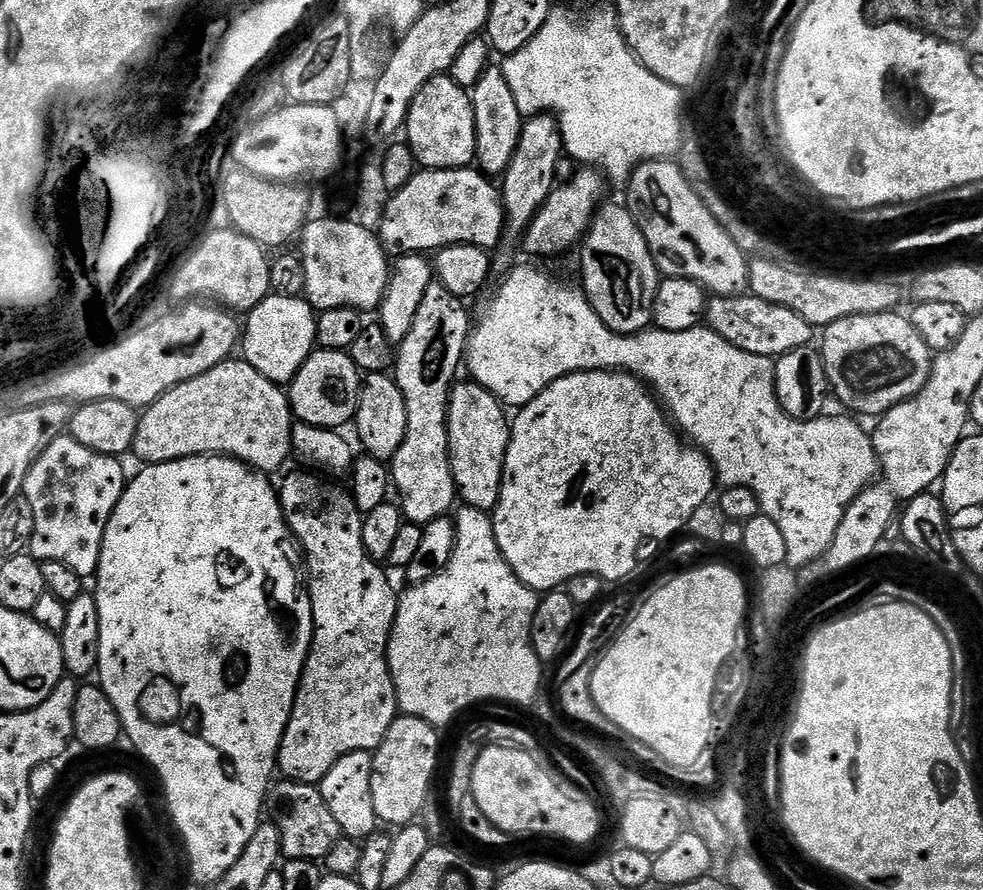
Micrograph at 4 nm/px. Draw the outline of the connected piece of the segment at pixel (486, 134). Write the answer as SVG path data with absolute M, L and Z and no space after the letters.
M489 66L484 71L482 78L471 89L472 105L474 106L475 116L475 136L476 136L476 164L485 175L500 176L505 169L510 166L514 150L517 148L518 138L521 137L524 117L518 110L517 103L514 100L514 94L510 93L509 83L504 77L504 69L500 66Z

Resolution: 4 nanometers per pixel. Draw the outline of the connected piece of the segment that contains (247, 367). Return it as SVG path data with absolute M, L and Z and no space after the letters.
M229 358L214 366L214 370L206 370L198 374L198 378L190 378L174 386L169 392L162 394L162 398L143 409L134 434L132 452L138 459L144 460L140 462L145 465L181 460L187 456L219 454L241 460L261 474L273 474L293 455L293 425L292 406L285 389L264 378L245 359Z

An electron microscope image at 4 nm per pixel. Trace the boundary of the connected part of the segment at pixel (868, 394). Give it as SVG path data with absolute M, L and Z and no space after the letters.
M899 311L879 312L878 314L858 314L848 318L838 318L838 322L823 329L824 341L818 344L818 351L826 366L828 386L833 397L845 404L849 413L857 417L879 418L894 406L917 396L930 378L934 353L914 330L907 315L899 316Z

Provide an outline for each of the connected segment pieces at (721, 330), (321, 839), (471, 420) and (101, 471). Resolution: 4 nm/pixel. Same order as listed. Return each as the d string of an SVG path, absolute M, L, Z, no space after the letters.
M737 294L735 296L713 295L706 304L706 324L730 346L738 346L738 350L746 350L746 354L758 354L759 356L771 356L773 358L786 354L790 350L807 348L813 343L812 332L814 325L806 322L802 314L794 314L794 310L786 310L786 306L774 306L774 302L766 302L762 298L751 294Z
M287 778L279 782L271 785L266 797L266 808L269 813L272 811L271 823L276 824L280 831L281 853L290 860L323 861L330 846L334 846L334 842L342 837L338 821L334 819L334 814L330 814L317 785Z
M457 383L448 397L448 456L452 459L452 477L456 483L459 499L467 507L481 508L491 513L500 497L500 483L504 473L504 459L508 449L508 433L510 420L499 400L495 400L489 392L478 383Z
M72 435L59 436L42 455L32 461L24 479L23 496L34 510L34 534L30 554L41 562L62 562L74 574L95 577L106 522L118 506L126 487L119 459L82 446Z

